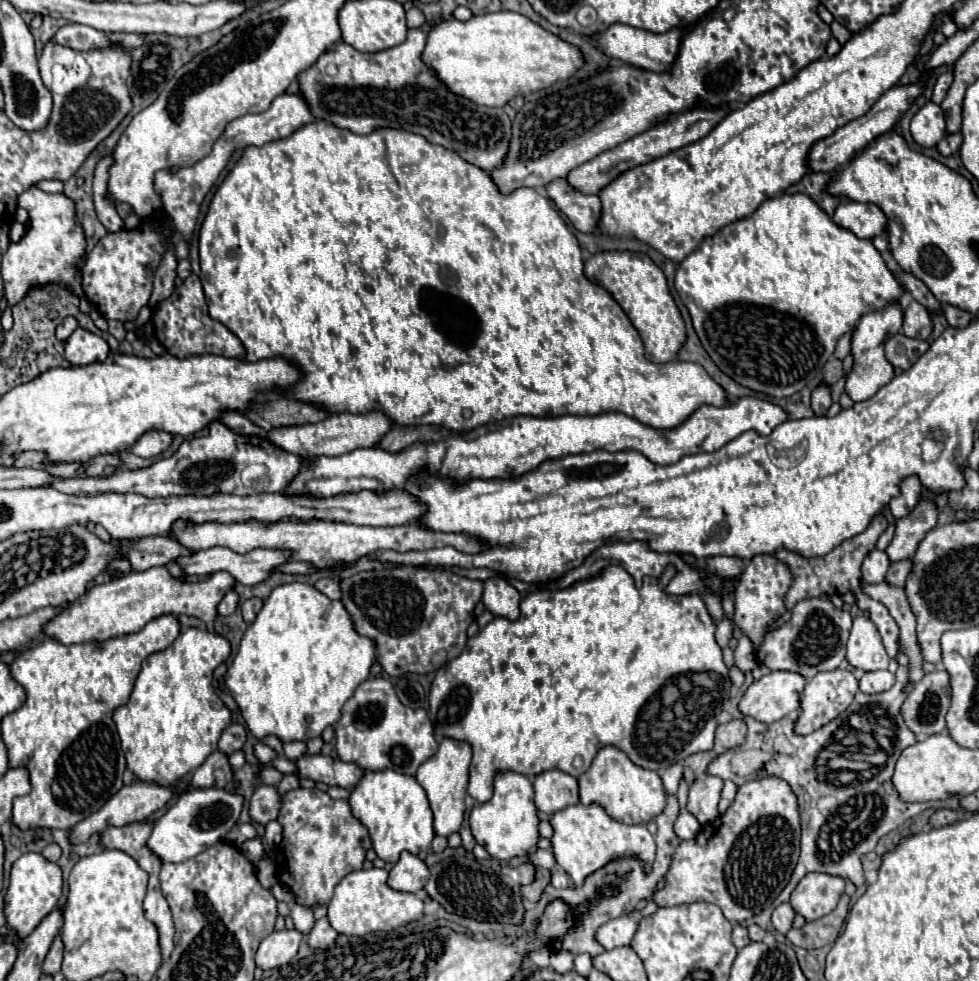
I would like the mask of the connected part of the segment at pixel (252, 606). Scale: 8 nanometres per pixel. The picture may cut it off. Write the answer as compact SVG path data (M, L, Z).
M257 597L247 599L245 603L241 603L241 613L243 613L243 619L245 619L247 623L251 623L251 621L257 617L257 613L261 611L261 607L263 607L263 601L261 601L261 599L257 599Z

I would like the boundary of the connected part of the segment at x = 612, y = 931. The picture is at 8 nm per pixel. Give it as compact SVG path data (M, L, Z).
M647 903L647 907L643 907L641 911L631 911L629 915L625 917L619 917L619 919L613 919L609 923L605 923L603 927L599 927L597 931L597 941L605 947L605 949L615 949L615 947L627 947L635 933L637 933L637 927L639 927L639 921L641 917L645 915L651 915L655 911L655 905L653 903Z

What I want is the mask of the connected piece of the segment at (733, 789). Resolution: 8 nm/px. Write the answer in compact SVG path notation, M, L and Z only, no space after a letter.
M725 781L725 787L721 793L721 803L719 803L721 813L725 813L731 807L731 803L735 801L735 795L737 795L737 785L733 781Z

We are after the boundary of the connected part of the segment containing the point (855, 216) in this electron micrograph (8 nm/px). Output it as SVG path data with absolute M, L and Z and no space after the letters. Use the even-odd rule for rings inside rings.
M849 199L841 201L841 205L833 215L833 221L843 229L853 231L859 239L873 239L885 233L889 223L881 207L873 203L857 203Z

